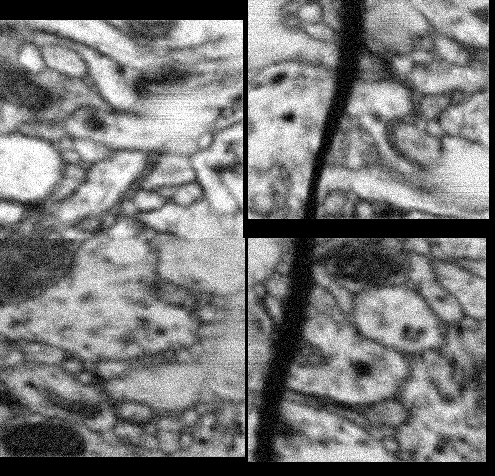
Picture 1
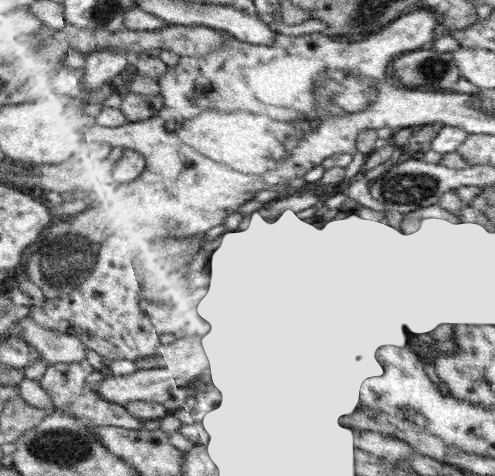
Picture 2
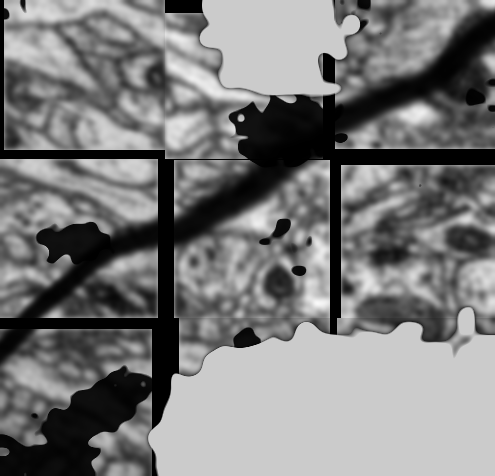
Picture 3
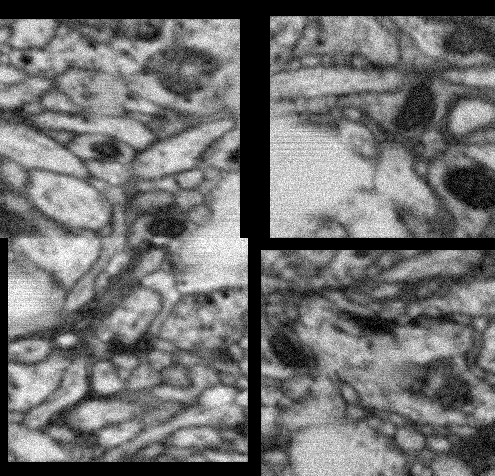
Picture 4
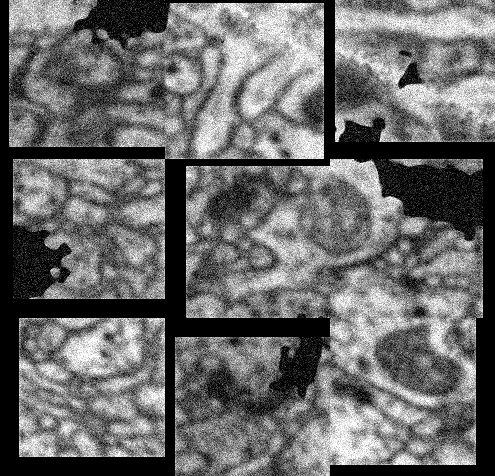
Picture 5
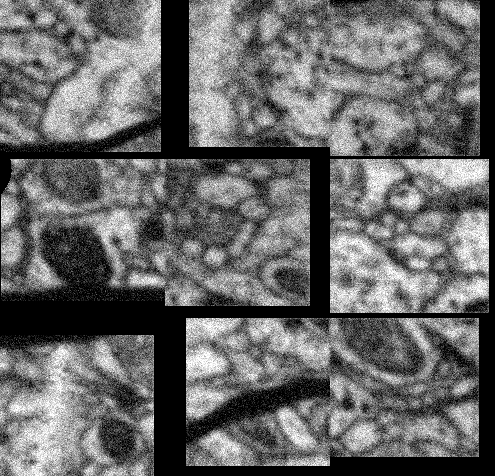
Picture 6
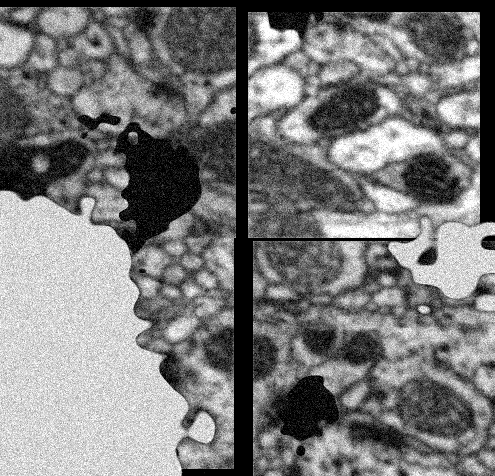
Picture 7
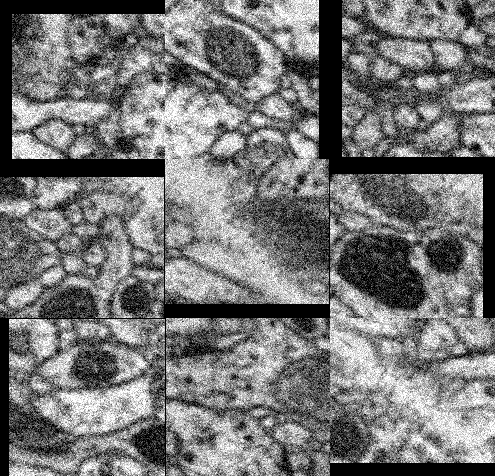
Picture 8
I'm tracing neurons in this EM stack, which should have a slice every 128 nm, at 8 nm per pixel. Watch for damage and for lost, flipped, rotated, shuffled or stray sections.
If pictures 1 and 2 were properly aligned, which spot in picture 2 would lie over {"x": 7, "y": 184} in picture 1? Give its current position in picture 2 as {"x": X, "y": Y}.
{"x": 6, "y": 153}

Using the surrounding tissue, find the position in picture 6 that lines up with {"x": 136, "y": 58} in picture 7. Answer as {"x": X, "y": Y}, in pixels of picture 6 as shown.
{"x": 56, "y": 3}

